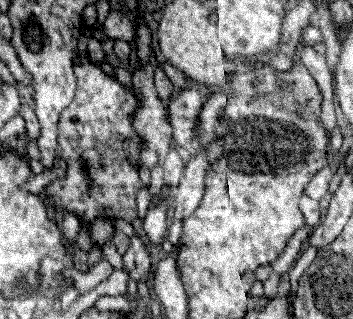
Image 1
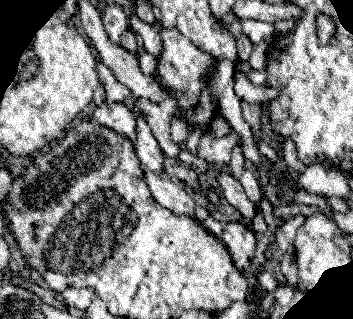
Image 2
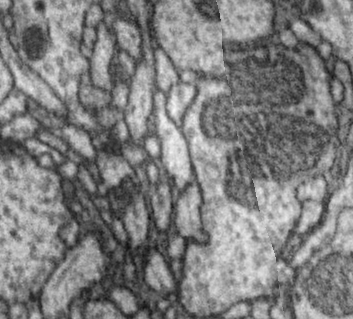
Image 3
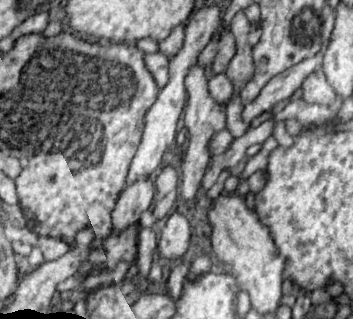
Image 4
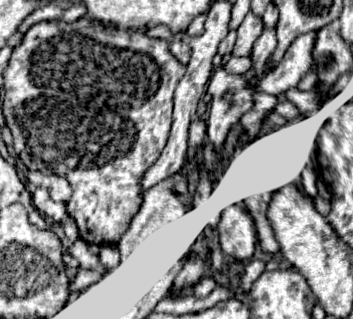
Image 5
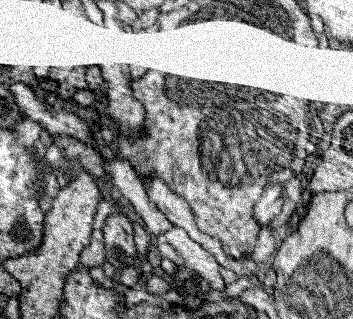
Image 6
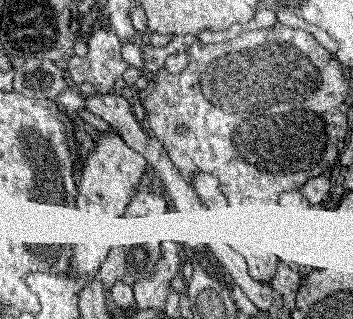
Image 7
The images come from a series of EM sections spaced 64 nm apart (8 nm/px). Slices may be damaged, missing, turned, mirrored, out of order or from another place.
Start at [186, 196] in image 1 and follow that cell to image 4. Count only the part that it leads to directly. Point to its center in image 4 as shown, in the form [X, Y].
[126, 213]

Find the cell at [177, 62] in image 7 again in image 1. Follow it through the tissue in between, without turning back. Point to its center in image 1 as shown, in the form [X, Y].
[184, 110]

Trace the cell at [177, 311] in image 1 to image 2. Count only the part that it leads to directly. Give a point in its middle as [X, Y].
[238, 240]

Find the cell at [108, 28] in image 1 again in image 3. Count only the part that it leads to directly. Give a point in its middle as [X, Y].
[126, 32]

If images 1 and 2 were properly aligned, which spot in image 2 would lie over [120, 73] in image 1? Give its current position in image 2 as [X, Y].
[143, 54]

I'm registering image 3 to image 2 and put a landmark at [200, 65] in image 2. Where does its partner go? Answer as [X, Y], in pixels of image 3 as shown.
[82, 117]

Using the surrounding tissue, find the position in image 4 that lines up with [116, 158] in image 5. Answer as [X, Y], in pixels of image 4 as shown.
[84, 167]

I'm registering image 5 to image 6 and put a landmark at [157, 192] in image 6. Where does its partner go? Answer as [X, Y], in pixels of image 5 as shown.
[170, 157]

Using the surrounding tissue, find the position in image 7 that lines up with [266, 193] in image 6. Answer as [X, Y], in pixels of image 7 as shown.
[296, 186]

